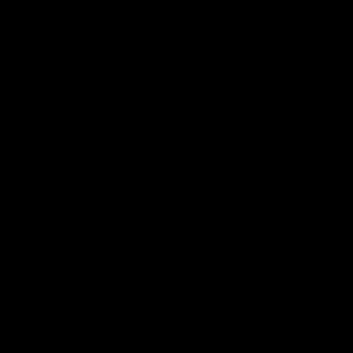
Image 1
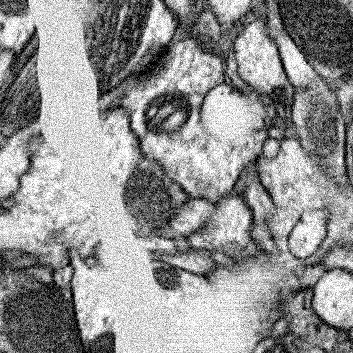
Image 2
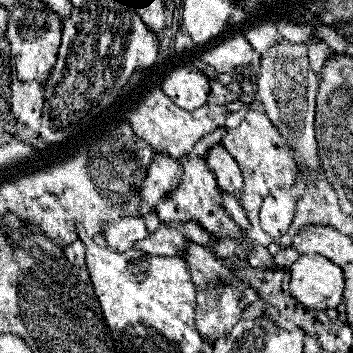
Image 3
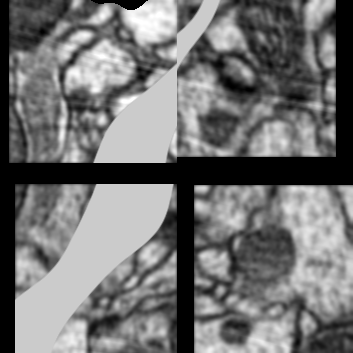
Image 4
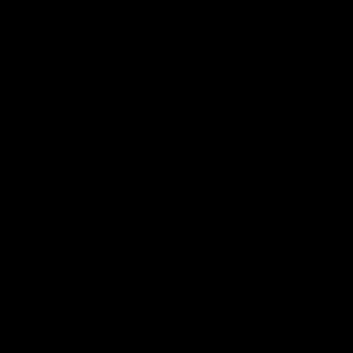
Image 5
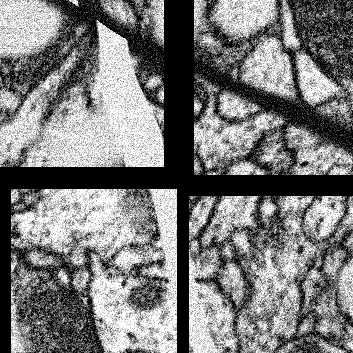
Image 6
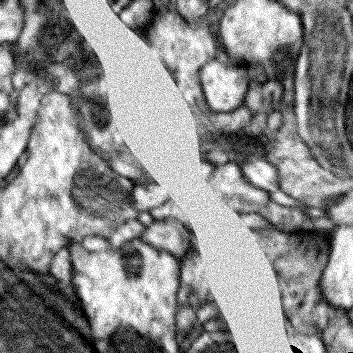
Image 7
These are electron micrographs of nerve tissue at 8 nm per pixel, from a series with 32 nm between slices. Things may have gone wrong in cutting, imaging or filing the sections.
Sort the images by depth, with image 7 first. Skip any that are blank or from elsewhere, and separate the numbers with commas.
7, 4, 3, 2, 6

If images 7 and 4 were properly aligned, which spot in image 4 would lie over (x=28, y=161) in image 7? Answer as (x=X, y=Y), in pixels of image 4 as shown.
(x=344, y=234)

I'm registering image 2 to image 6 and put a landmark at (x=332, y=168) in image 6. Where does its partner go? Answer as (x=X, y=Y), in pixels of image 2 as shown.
(x=304, y=212)

